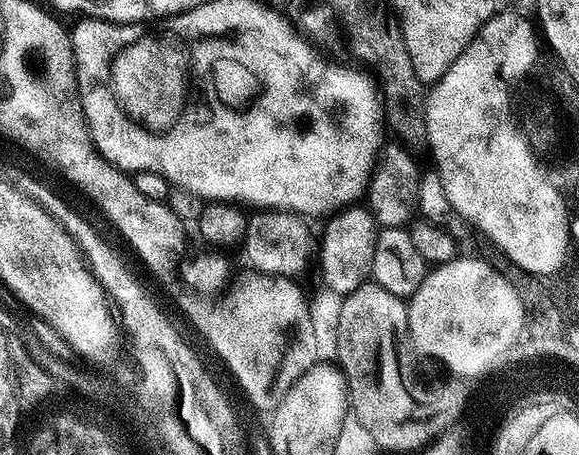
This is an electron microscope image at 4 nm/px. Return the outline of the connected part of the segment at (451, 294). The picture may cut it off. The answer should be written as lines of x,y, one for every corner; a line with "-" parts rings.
457,257
448,263
432,266
421,281
415,295
407,303
407,324
411,329
410,342
420,356
436,361
443,367
451,364
455,371
475,375
498,362
507,351
514,349
517,341
517,308
521,298
517,289
500,276
482,257
463,259

